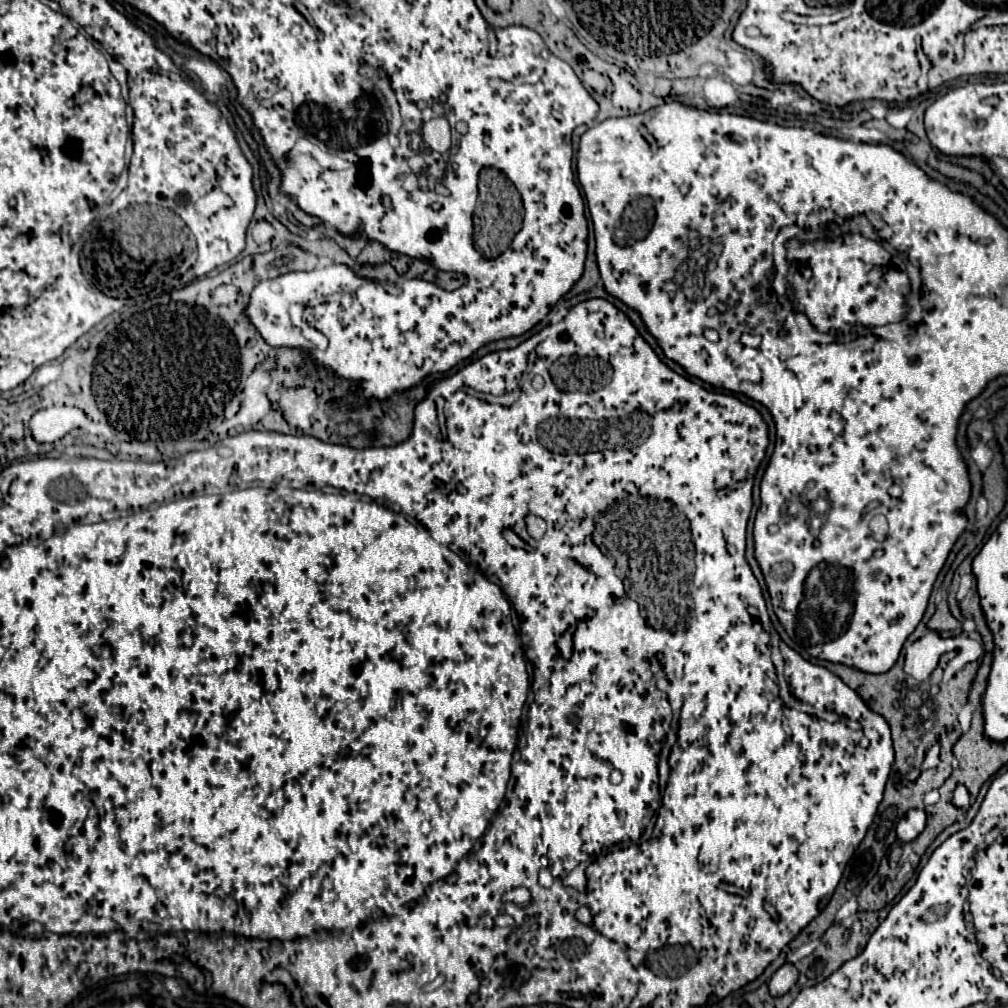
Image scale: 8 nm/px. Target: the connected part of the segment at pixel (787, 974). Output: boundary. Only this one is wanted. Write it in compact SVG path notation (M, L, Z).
M786 962L784 966L780 966L780 968L772 974L772 978L770 978L770 982L768 982L770 994L772 994L772 996L784 996L784 994L796 984L796 980L798 980L798 970L796 970L796 966L790 964L790 962Z

